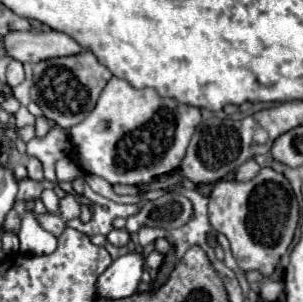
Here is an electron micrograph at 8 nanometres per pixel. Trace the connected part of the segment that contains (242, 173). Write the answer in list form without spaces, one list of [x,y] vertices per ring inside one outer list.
[[[248,159],[246,163],[242,163],[238,169],[236,169],[236,179],[238,181],[250,181],[258,175],[260,171],[260,165],[254,161],[254,159]]]

